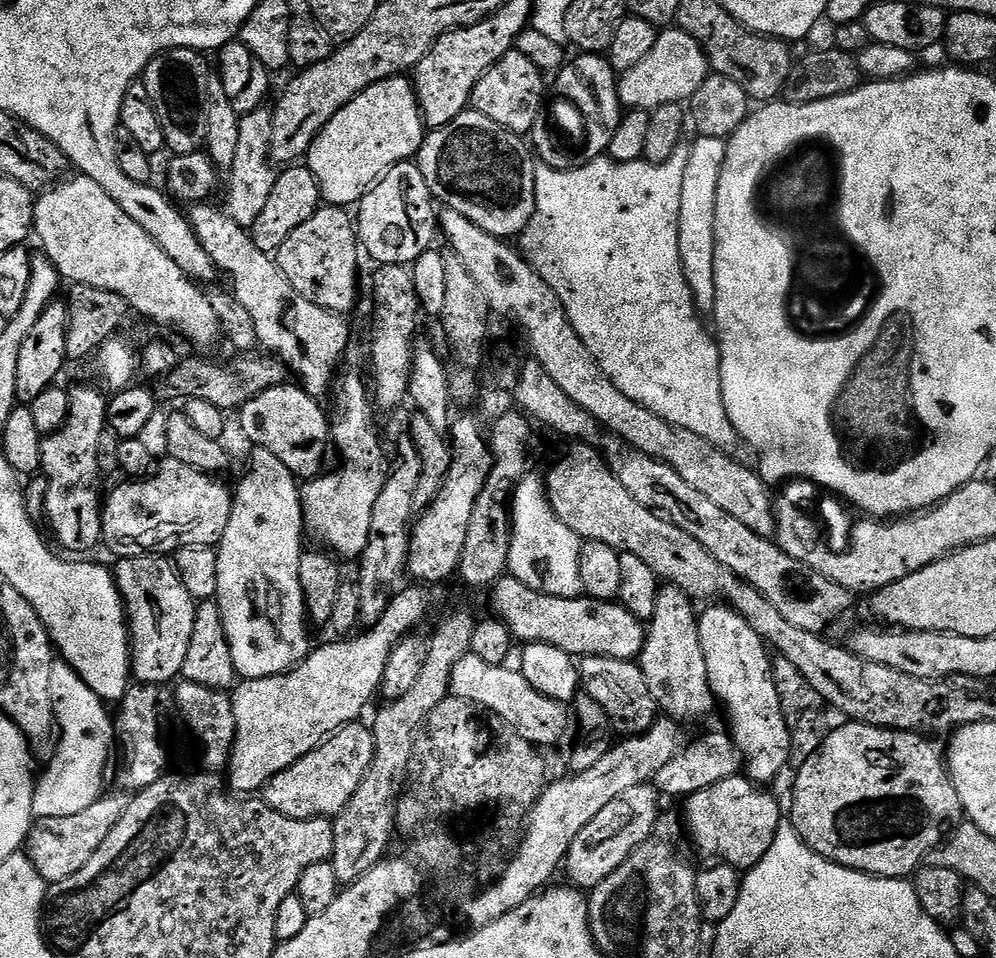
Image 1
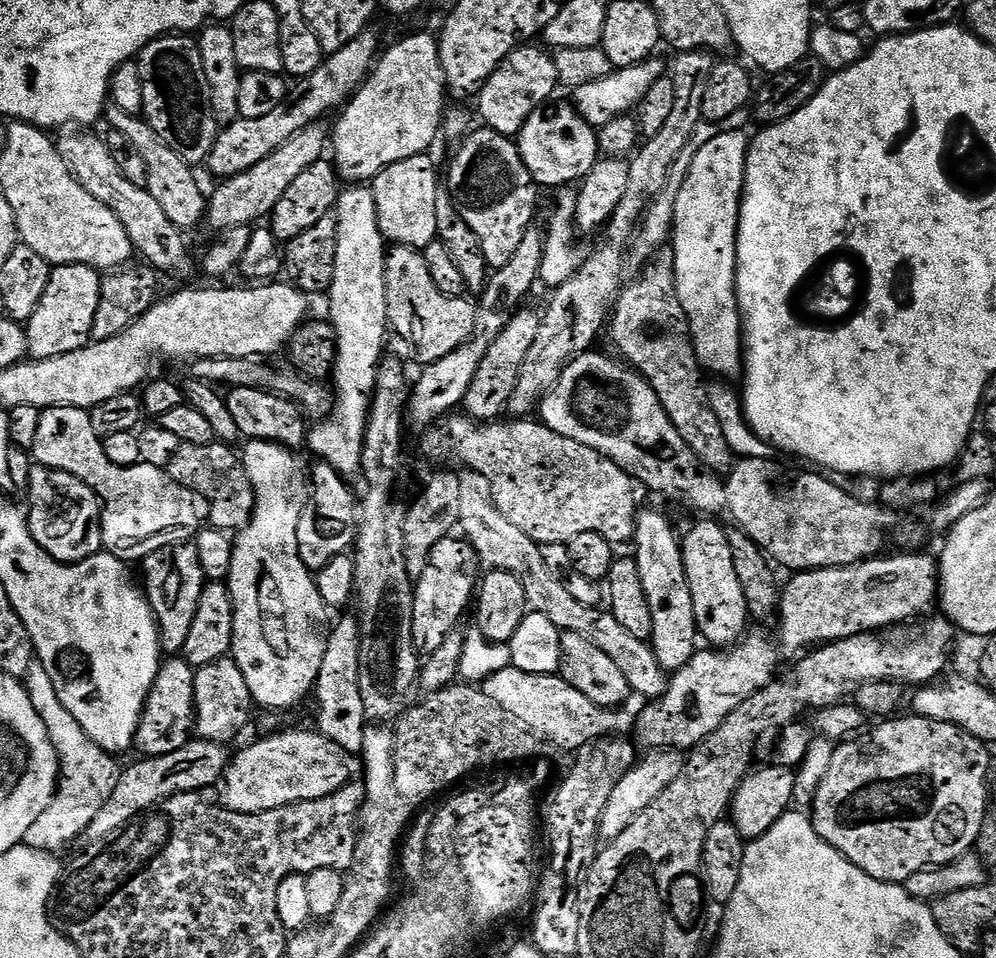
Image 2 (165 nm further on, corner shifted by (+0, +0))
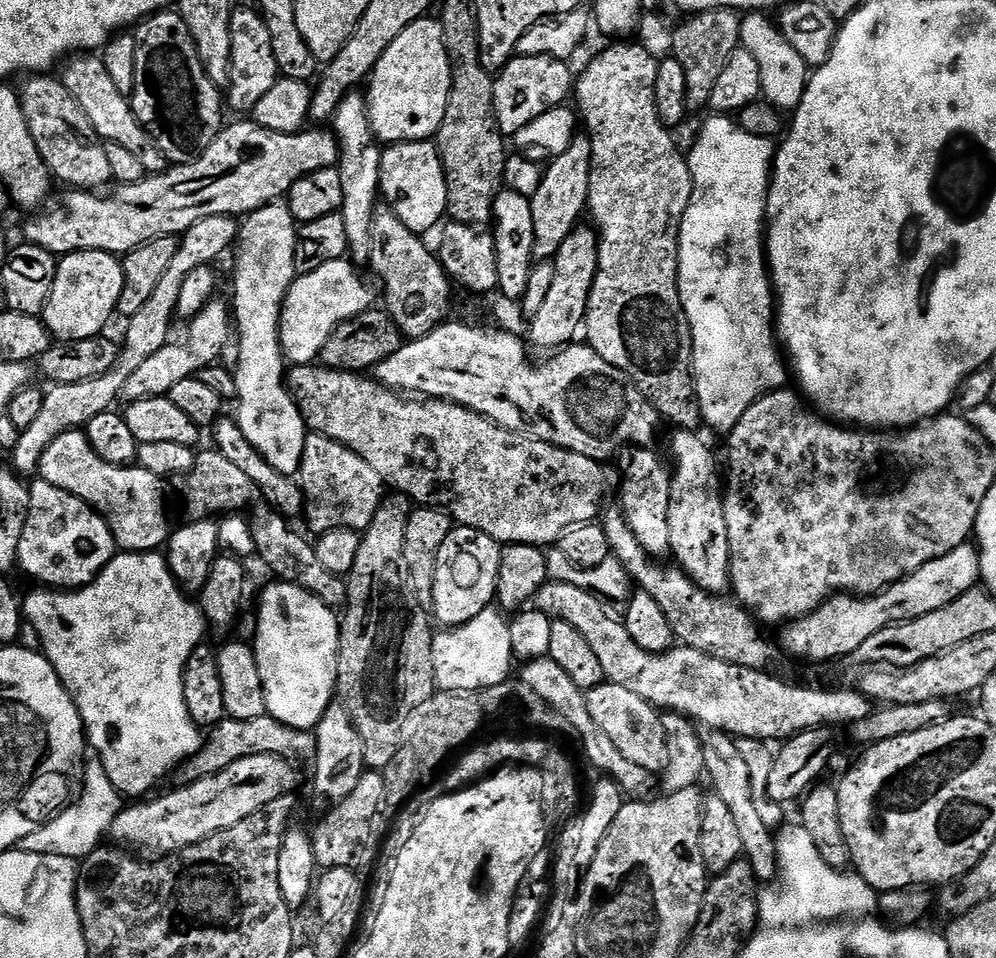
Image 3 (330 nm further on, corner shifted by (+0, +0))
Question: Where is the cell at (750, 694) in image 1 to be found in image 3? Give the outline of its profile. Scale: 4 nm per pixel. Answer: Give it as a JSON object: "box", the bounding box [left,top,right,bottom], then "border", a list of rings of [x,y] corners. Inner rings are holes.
{"box":[670,430,732,594],"border":[[[676,430],[672,436],[672,460],[676,463],[676,472],[671,473],[670,490],[670,540],[671,555],[676,556],[675,563],[684,569],[689,578],[702,590],[713,594],[724,594],[732,583],[732,559],[726,518],[724,517],[724,498],[722,495],[722,476],[716,473],[716,460],[712,452],[696,437],[692,430]]]}

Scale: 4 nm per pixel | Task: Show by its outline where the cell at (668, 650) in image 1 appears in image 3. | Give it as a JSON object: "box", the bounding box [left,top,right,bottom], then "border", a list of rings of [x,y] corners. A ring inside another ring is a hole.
{"box":[619,447,672,558],"border":[[[633,447],[633,452],[628,456],[628,465],[624,468],[624,481],[620,484],[619,507],[624,513],[630,530],[634,530],[634,538],[644,550],[654,558],[664,558],[672,551],[670,540],[670,490],[672,489],[672,478],[669,469],[664,469],[664,464],[647,447]]]}

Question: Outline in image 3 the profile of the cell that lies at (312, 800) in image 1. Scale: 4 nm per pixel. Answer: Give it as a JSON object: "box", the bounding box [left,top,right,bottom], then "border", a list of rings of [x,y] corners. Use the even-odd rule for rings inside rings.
{"box":[111,754,300,858],"border":[[[270,754],[242,758],[210,778],[173,787],[173,792],[157,800],[132,802],[129,808],[128,805],[121,807],[112,823],[111,839],[116,839],[113,841],[117,845],[137,848],[132,849],[137,853],[149,852],[152,858],[181,852],[183,848],[202,842],[207,836],[238,826],[238,822],[250,818],[255,812],[264,811],[264,807],[278,797],[295,793],[296,783],[300,780],[296,770],[295,763]]]}

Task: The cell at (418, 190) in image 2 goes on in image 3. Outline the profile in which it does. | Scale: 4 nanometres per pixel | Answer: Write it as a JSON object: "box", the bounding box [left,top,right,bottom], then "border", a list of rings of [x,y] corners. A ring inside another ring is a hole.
{"box":[380,140,448,234],"border":[[[411,140],[405,144],[387,145],[380,153],[380,196],[383,203],[384,200],[388,203],[385,205],[390,211],[398,214],[398,218],[402,218],[402,226],[410,226],[412,232],[425,234],[424,232],[430,231],[432,227],[435,229],[445,219],[448,211],[446,174],[440,161],[440,150],[435,143],[427,140]]]}

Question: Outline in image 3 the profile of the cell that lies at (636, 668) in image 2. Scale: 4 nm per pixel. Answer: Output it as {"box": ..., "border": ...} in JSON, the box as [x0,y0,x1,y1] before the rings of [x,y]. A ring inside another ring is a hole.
{"box":[700,728,778,881],"border":[[[710,728],[701,735],[700,744],[704,748],[704,772],[712,779],[714,794],[722,798],[726,806],[730,806],[730,814],[734,814],[738,835],[742,837],[744,843],[744,856],[761,881],[768,880],[771,876],[773,879],[778,872],[774,832],[773,829],[767,828],[761,821],[761,816],[757,815],[750,770],[745,760],[738,754],[738,747],[735,746],[733,737],[727,732]]]}

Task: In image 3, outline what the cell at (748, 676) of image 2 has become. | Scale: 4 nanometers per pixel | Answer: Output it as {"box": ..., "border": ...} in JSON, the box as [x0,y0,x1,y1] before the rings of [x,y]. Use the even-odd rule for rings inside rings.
{"box":[778,542,980,660],"border":[[[969,542],[950,550],[950,554],[942,554],[942,558],[934,558],[926,562],[914,574],[904,576],[898,582],[894,582],[889,588],[883,588],[875,596],[858,596],[855,594],[837,594],[829,600],[819,604],[808,616],[801,620],[794,620],[783,625],[778,644],[785,653],[792,656],[801,656],[804,660],[836,660],[839,656],[851,657],[878,630],[888,628],[891,624],[900,624],[904,620],[922,618],[922,614],[930,614],[933,610],[942,610],[942,606],[950,606],[954,598],[962,598],[972,588],[977,587],[980,580],[980,553],[975,543]]]}

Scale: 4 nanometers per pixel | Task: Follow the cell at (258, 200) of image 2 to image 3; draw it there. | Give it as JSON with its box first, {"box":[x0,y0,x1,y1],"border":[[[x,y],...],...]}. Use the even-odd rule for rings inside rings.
{"box":[10,216,238,473],"border":[[[230,216],[202,218],[202,222],[194,222],[194,226],[190,226],[190,230],[180,236],[178,254],[174,254],[166,274],[162,274],[162,282],[158,282],[154,298],[150,298],[150,302],[146,302],[146,306],[142,306],[142,310],[138,310],[138,314],[134,314],[127,321],[128,333],[125,334],[124,340],[122,339],[120,361],[98,378],[73,384],[58,384],[44,392],[42,410],[39,411],[38,418],[22,429],[18,446],[10,450],[10,464],[17,473],[35,473],[40,467],[42,454],[50,446],[50,442],[54,442],[54,438],[64,432],[83,429],[90,418],[109,411],[115,405],[112,403],[120,400],[120,391],[122,386],[126,386],[126,378],[130,378],[130,374],[134,374],[134,370],[138,370],[138,366],[142,366],[142,362],[146,362],[150,354],[158,354],[158,350],[170,343],[171,336],[168,335],[172,332],[172,320],[174,321],[176,316],[178,294],[182,294],[182,282],[186,282],[186,278],[194,274],[194,270],[211,265],[211,260],[218,259],[228,247],[229,251],[237,240],[238,224]]]}

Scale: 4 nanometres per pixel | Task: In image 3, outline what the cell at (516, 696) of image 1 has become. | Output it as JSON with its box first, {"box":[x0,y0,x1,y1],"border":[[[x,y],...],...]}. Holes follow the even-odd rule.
{"box":[586,682,668,773],"border":[[[607,682],[600,684],[597,688],[587,689],[586,695],[588,697],[588,709],[594,722],[598,722],[598,730],[602,730],[606,734],[606,738],[610,738],[610,742],[614,742],[614,746],[618,746],[618,750],[622,750],[622,754],[626,758],[630,758],[630,762],[637,763],[647,772],[659,773],[668,763],[668,751],[664,737],[664,722],[661,713],[653,704],[646,702],[646,698],[638,698],[638,694],[633,694],[631,690],[625,690],[623,686]]]}

